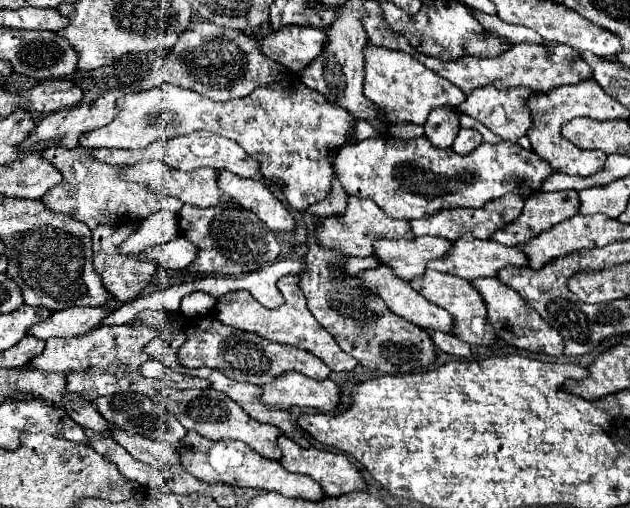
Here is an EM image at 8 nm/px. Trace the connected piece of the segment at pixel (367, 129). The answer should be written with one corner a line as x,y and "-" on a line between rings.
357,121
357,127
355,127
355,137
357,137
357,141
375,139
375,137
381,137
381,135
383,135
383,133
377,133
377,127
373,127
371,123

